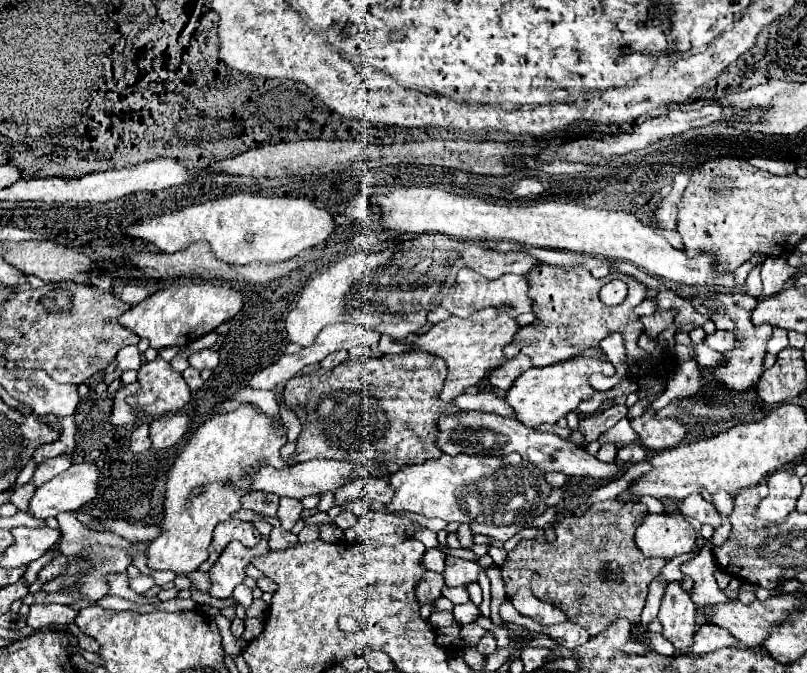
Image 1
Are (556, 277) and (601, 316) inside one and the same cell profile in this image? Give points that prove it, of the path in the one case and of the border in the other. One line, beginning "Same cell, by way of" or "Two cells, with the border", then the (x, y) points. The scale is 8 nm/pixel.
Same cell, by way of (576, 301)

